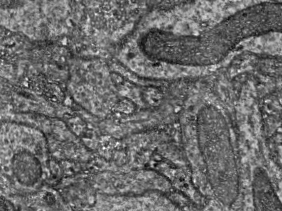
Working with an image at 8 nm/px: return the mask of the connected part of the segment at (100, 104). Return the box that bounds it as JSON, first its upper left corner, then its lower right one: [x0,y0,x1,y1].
[63,56,120,119]

